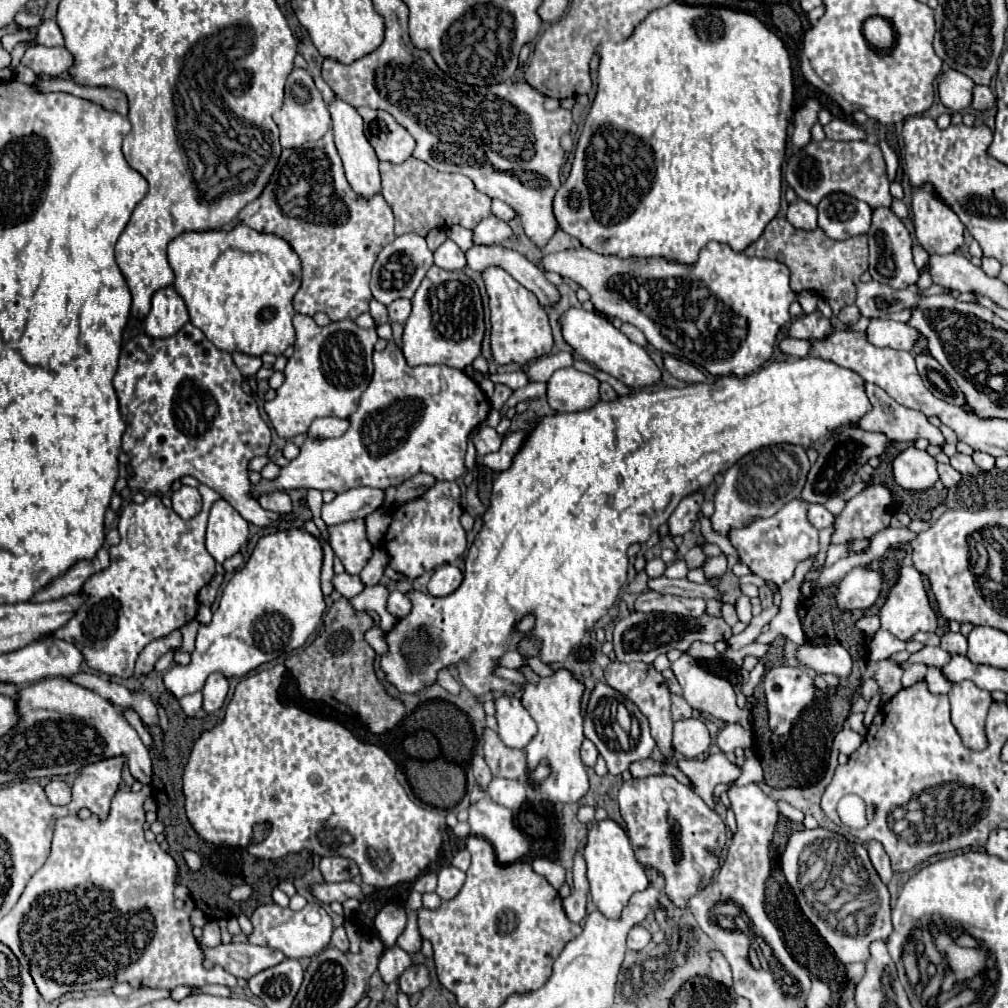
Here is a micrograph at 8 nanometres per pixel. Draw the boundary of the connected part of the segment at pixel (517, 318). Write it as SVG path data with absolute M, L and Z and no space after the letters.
M487 267L483 271L483 281L489 293L489 307L491 307L491 349L493 357L499 365L505 363L529 363L541 355L551 353L553 335L547 321L547 313L539 307L537 297L527 291L521 283L517 283L507 271L499 267Z

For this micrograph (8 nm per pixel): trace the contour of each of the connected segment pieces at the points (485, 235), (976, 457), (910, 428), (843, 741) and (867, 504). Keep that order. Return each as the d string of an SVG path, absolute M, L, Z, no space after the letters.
M495 215L483 219L473 229L473 239L477 245L501 245L511 235L513 235L513 229L505 221L497 219Z
M975 451L975 453L973 453L973 461L975 461L975 465L977 465L979 469L983 469L983 471L989 471L989 469L995 467L995 457L991 457L991 455L987 455L987 453L981 453L981 451Z
M867 383L867 395L873 409L859 419L859 427L865 431L881 431L891 441L915 441L923 437L931 445L945 445L945 437L939 427L931 425L921 411L899 405L873 383Z
M843 729L835 737L835 747L845 755L851 755L861 743L863 743L863 737L859 733L855 733L853 729Z
M869 485L853 499L835 521L831 543L845 543L847 539L867 539L889 527L891 519L891 491L883 485Z

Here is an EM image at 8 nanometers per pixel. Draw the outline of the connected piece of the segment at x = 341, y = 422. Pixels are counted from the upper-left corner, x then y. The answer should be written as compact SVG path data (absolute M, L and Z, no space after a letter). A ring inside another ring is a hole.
M320 417L315 419L309 427L309 437L325 439L325 437L339 437L347 431L349 427L348 419L339 419L336 417ZM323 431L323 433L321 433Z

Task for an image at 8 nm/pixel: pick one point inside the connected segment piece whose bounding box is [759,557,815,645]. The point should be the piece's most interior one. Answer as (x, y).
(786, 623)

